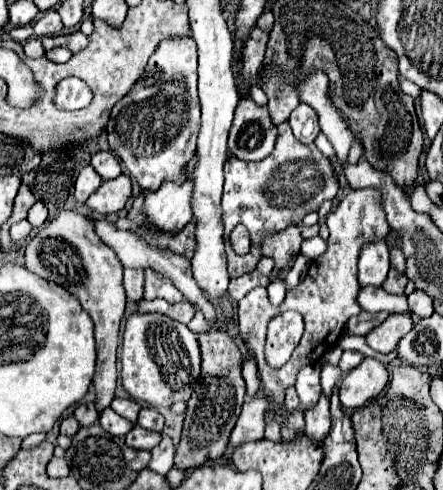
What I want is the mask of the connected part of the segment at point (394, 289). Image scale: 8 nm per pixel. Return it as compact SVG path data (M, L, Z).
M390 267L388 279L384 281L382 289L384 289L384 291L388 291L388 293L392 293L392 295L402 295L402 293L404 293L404 289L406 289L406 283L408 283L406 275L404 275L404 273L400 273L400 271L396 271L394 267Z

